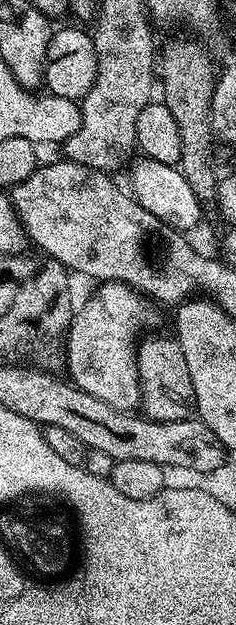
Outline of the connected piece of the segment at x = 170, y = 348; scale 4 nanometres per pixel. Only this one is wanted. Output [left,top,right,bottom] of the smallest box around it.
[137,336,196,422]

